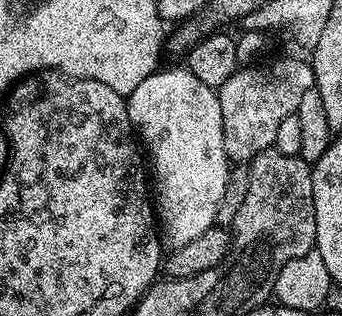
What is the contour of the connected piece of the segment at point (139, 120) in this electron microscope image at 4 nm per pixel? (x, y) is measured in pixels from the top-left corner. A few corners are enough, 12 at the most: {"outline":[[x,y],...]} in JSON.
{"outline":[[160,68],[126,104],[176,250],[232,172],[218,93]]}

